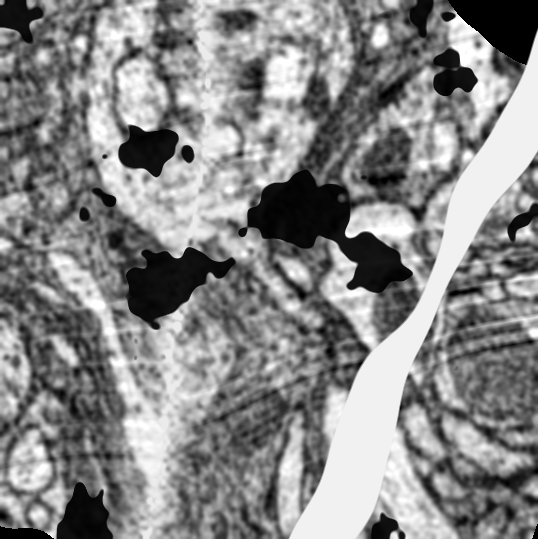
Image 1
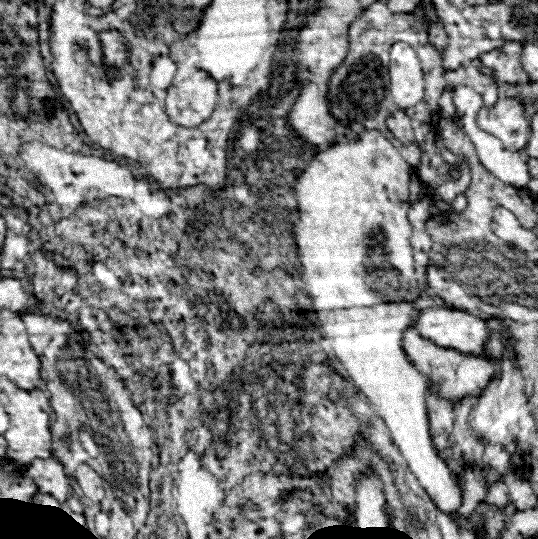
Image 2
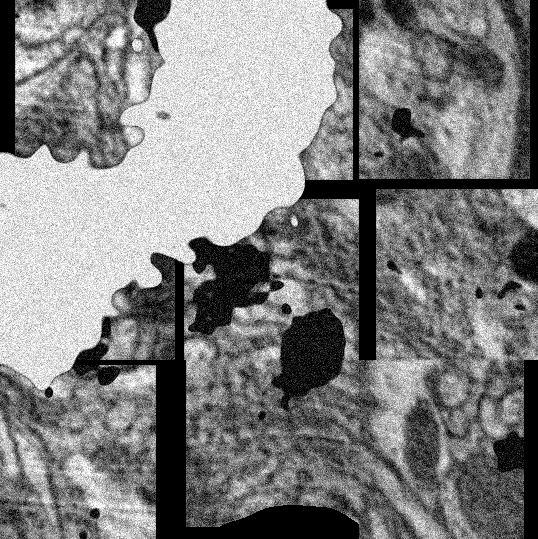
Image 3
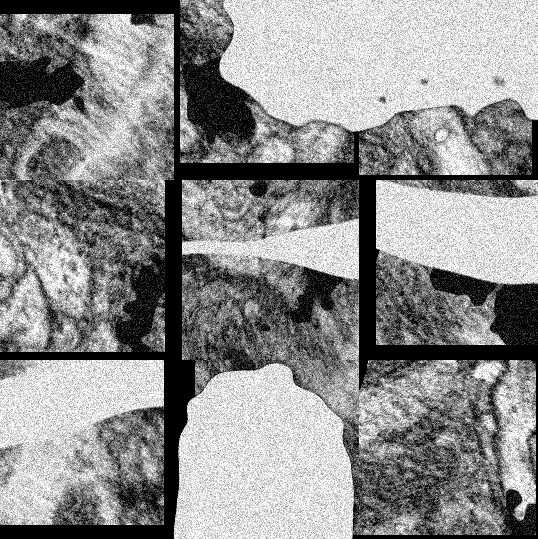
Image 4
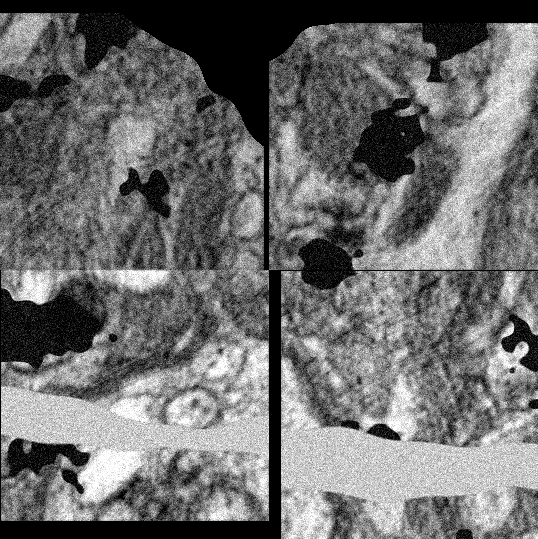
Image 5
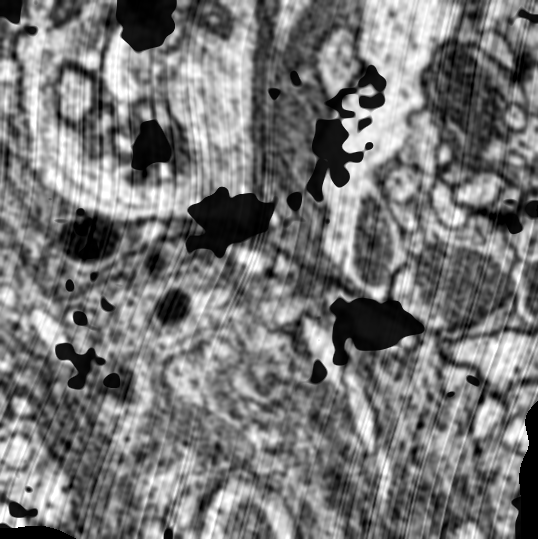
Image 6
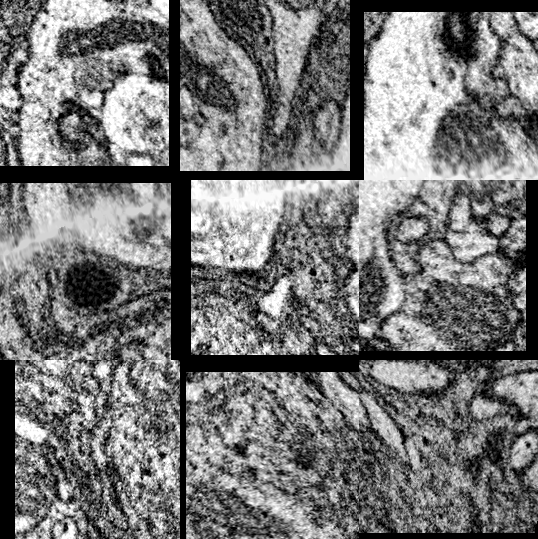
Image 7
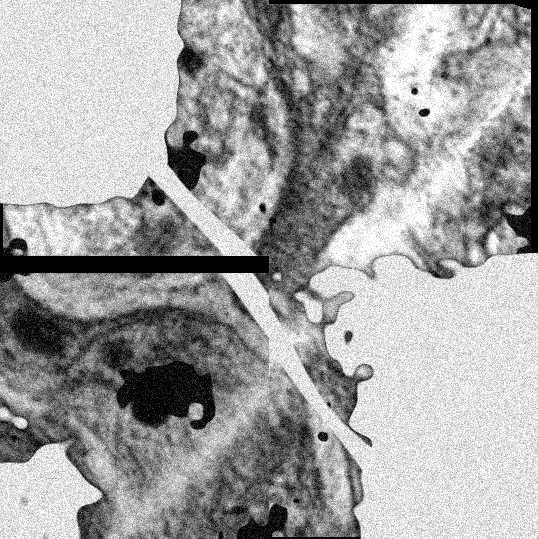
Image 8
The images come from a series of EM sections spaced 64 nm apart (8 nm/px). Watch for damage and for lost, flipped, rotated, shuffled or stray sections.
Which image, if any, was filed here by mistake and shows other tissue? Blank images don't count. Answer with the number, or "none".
none

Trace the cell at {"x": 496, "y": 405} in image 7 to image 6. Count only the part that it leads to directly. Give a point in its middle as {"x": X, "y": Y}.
{"x": 451, "y": 380}

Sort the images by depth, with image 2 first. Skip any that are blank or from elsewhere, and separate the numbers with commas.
2, 5, 4, 1, 8, 3, 6, 7

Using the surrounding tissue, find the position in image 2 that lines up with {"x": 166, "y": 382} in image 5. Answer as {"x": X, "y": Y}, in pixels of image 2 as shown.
{"x": 235, "y": 105}

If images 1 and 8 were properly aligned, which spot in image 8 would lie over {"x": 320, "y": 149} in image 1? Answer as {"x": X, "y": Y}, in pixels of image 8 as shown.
{"x": 287, "y": 196}

